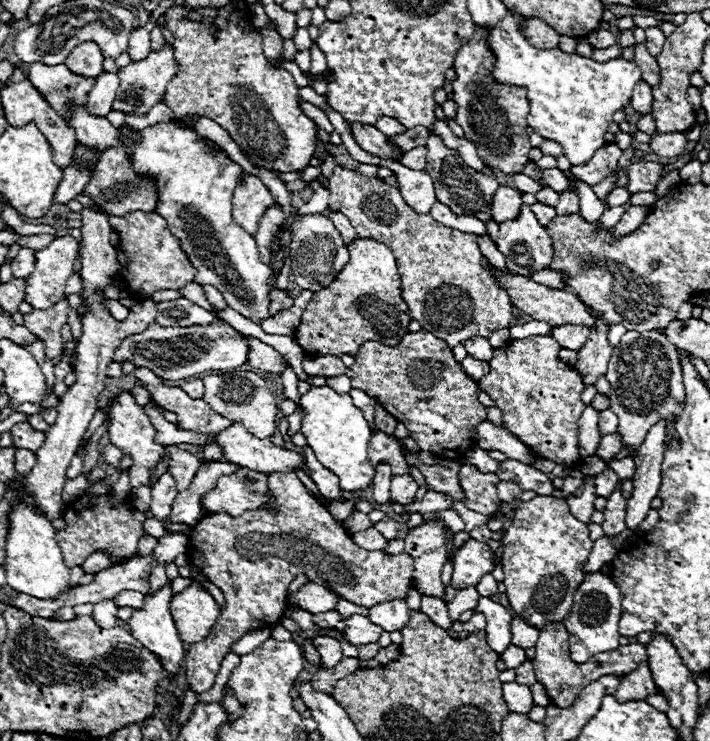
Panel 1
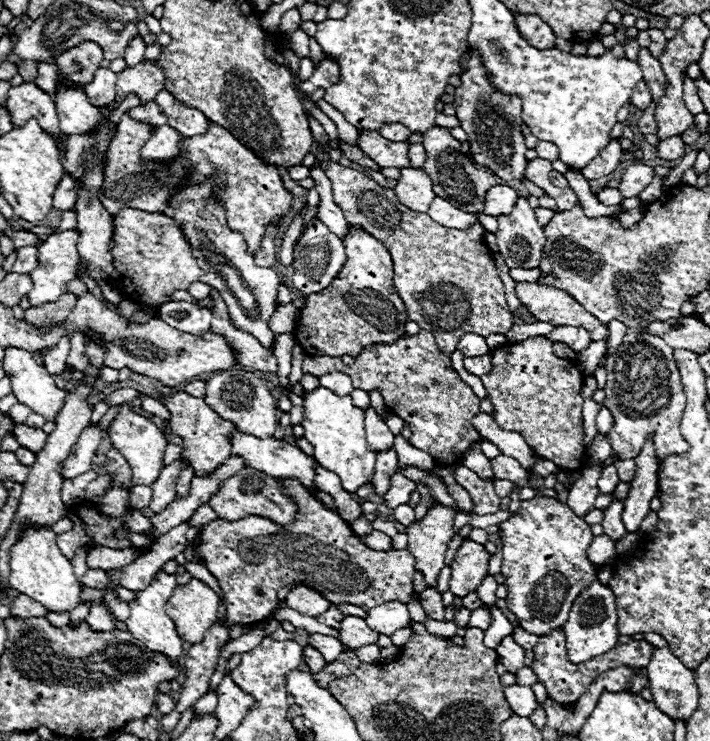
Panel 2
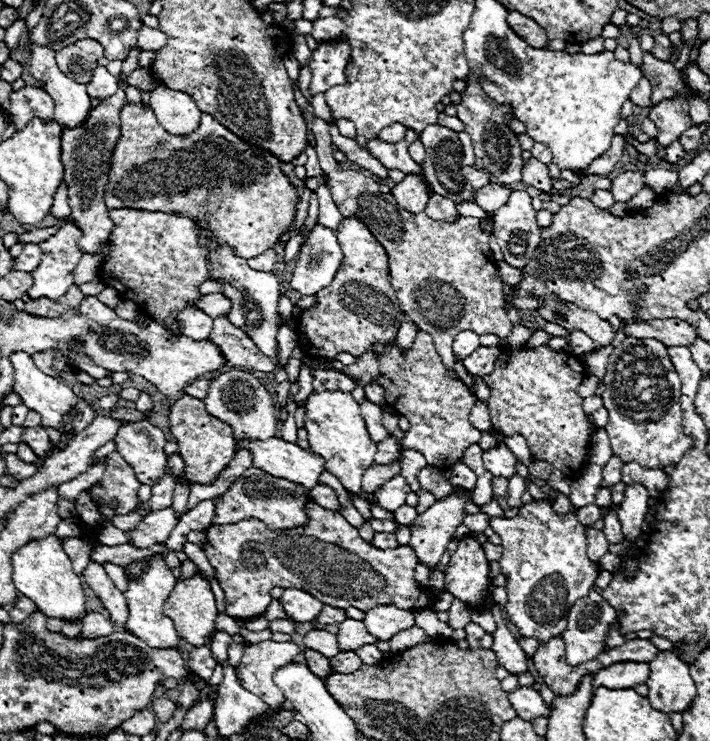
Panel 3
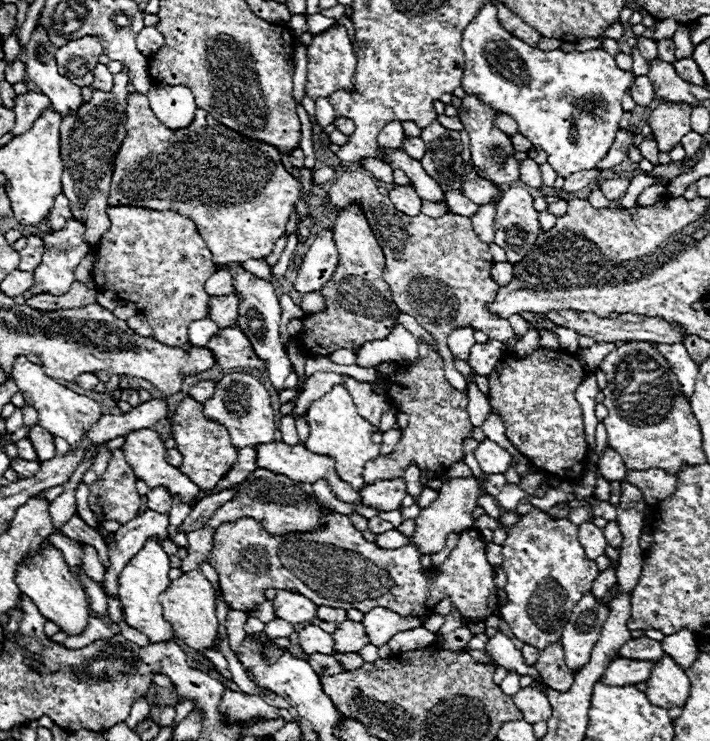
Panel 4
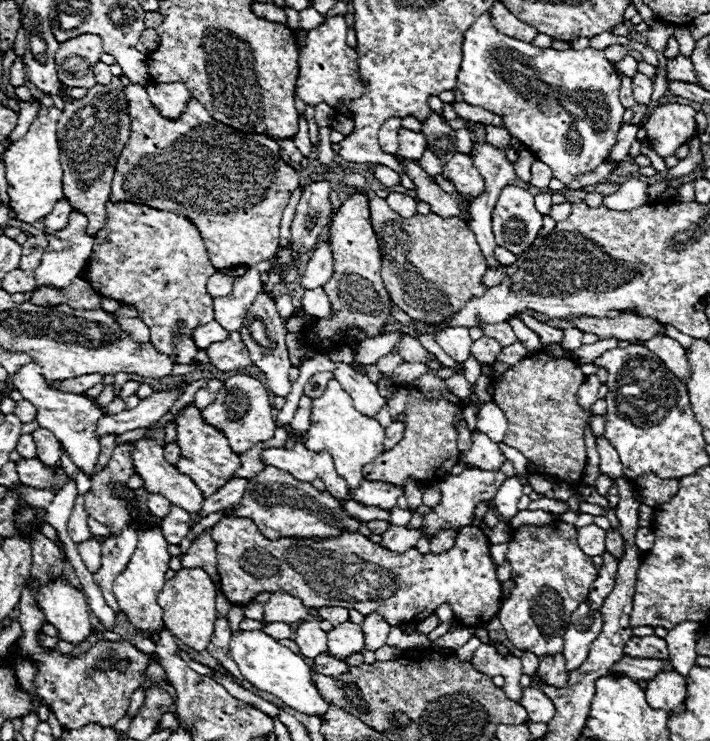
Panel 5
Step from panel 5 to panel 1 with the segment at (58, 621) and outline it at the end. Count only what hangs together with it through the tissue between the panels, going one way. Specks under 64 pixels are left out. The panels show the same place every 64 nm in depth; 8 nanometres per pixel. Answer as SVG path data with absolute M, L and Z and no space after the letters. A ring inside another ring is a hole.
M20 502L12 508L4 560L8 586L12 586L16 592L24 592L42 600L54 600L62 592L72 590L70 568L66 568L62 560L62 552L54 540L54 534L56 530L52 528L52 524L40 512L36 512L32 504Z

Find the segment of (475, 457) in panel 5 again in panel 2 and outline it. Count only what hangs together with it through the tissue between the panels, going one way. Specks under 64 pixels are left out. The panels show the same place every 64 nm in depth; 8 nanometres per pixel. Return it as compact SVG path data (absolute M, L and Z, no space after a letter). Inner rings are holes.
M498 454L496 458L490 458L490 466L494 472L494 478L502 478L502 480L510 480L522 488L530 486L530 488L542 488L544 486L544 478L532 474L534 480L528 480L528 470L522 468L518 464L518 460L514 460L512 456L506 454Z

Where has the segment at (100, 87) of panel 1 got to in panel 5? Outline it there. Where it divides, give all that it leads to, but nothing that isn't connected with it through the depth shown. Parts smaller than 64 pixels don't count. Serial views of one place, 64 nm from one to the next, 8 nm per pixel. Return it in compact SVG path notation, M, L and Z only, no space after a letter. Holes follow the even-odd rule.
M98 60L96 64L94 64L94 76L96 76L96 82L98 84L110 84L110 80L112 80L112 74L110 74L110 66L108 64L104 64L102 60Z

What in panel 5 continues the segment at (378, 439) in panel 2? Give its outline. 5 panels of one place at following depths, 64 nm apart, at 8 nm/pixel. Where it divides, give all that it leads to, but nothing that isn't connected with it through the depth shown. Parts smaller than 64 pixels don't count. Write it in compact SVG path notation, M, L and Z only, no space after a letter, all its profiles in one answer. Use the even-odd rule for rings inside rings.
M336 362L336 370L334 370L334 378L342 384L342 388L352 394L354 404L358 406L360 412L376 416L378 408L386 404L386 398L382 398L378 394L376 384L372 384L366 376L354 372L352 366L344 364L344 362Z

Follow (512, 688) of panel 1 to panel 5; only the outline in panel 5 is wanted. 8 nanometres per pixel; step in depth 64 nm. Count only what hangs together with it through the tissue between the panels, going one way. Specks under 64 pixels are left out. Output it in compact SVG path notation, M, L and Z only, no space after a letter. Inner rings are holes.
M532 686L524 688L520 704L526 708L530 722L544 722L544 724L548 724L554 718L554 714L556 714L554 702L540 688L532 688Z

